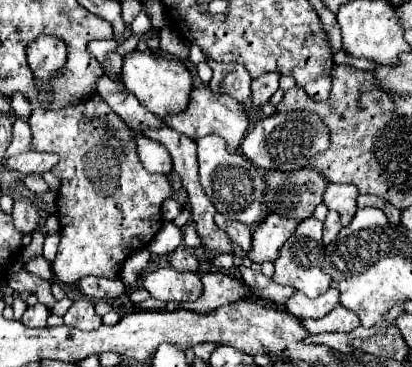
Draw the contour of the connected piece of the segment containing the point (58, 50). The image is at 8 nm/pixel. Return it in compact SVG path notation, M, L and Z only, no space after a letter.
M41 35L27 47L27 61L33 71L37 89L41 93L51 93L53 77L61 69L65 69L65 63L67 63L65 43L57 37Z

